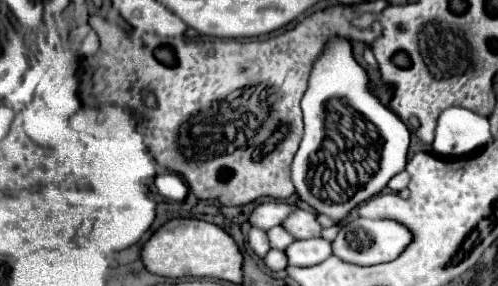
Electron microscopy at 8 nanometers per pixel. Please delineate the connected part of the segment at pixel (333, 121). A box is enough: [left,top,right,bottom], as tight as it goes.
[291,38,411,224]

